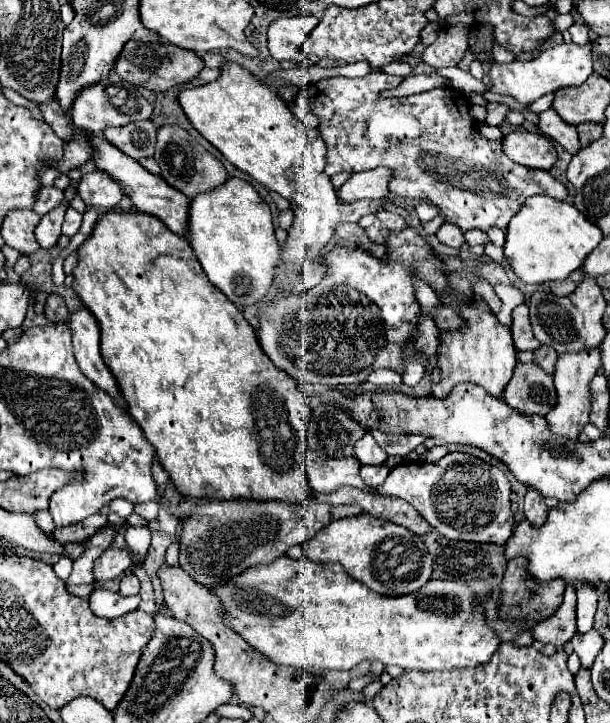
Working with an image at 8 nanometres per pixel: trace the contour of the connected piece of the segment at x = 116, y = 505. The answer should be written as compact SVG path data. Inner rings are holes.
M117 498L117 500L113 500L109 504L109 510L115 512L115 514L119 514L119 516L123 516L123 518L127 518L133 512L133 504L127 502L127 500L123 500L123 498Z

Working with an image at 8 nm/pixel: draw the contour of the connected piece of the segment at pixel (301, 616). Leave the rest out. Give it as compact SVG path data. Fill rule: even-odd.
M279 556L271 564L247 568L235 578L229 578L209 590L221 602L225 624L277 666L291 666L299 670L349 670L361 660L381 660L385 666L397 664L405 670L433 672L487 664L499 646L499 638L491 628L487 628L483 608L473 600L467 582L431 580L423 586L423 590L413 594L383 598L363 588L361 582L349 578L341 564L315 566L307 562L307 566L301 566L301 562L303 560Z

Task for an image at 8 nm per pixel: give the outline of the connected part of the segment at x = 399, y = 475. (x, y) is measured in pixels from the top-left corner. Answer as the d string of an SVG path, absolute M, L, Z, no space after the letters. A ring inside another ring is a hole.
M451 452L439 462L403 462L395 466L379 494L397 496L409 502L433 530L449 540L503 546L513 534L515 518L509 508L511 482L493 464L465 452Z

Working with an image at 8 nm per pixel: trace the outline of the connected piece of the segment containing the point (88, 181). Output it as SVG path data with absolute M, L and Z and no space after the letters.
M95 168L93 172L81 178L77 192L85 200L85 204L101 206L101 208L113 208L123 198L121 184L99 168Z

